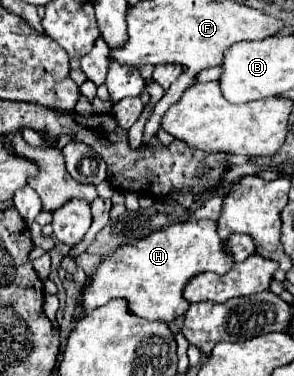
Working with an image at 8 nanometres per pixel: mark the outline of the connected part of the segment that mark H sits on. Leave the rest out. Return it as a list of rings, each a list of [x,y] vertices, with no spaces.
[[[190,219],[174,223],[108,255],[96,269],[90,285],[84,289],[82,305],[86,311],[92,311],[106,305],[112,297],[124,297],[134,315],[170,323],[190,309],[190,303],[182,297],[182,287],[186,287],[190,277],[206,271],[224,275],[234,267],[234,263],[236,261],[230,257],[230,247],[218,237],[216,221]]]

